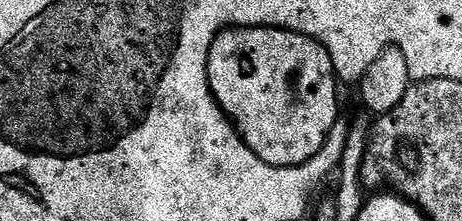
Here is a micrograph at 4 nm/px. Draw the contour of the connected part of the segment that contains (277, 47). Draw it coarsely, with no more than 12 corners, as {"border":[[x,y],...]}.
{"border":[[230,27],[209,87],[276,167],[311,161],[339,116],[327,49]]}

